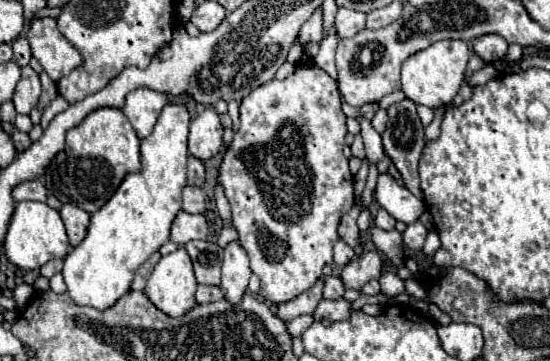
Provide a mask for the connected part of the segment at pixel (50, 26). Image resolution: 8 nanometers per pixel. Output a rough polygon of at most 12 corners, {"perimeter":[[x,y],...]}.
{"perimeter":[[32,18],[26,40],[54,82],[84,62],[56,18]]}

